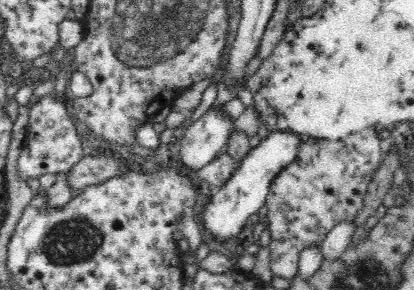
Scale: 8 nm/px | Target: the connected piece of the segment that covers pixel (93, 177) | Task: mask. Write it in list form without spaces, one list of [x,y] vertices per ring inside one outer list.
[[[104,152],[100,156],[84,154],[84,158],[68,172],[68,182],[76,196],[76,192],[84,190],[84,186],[92,186],[96,182],[120,174],[120,168],[126,168],[126,162],[118,154],[112,152]]]

